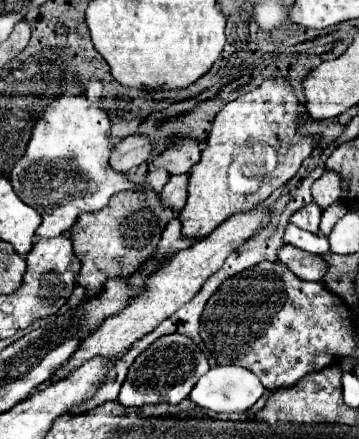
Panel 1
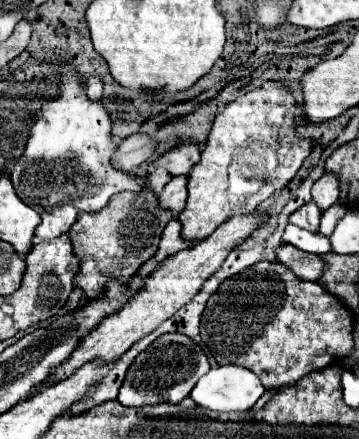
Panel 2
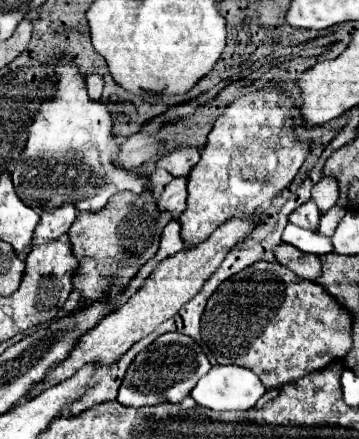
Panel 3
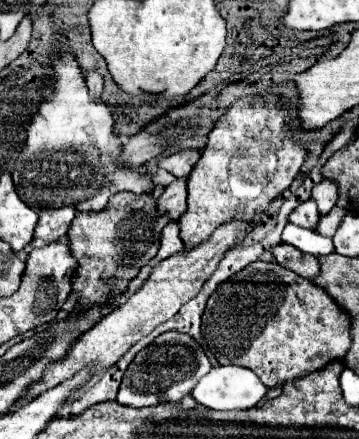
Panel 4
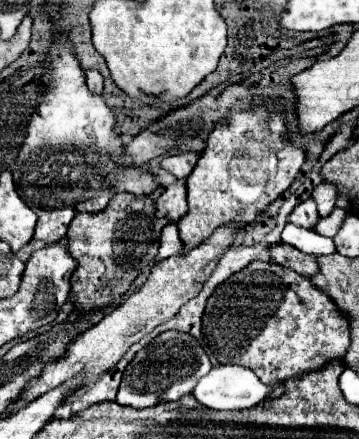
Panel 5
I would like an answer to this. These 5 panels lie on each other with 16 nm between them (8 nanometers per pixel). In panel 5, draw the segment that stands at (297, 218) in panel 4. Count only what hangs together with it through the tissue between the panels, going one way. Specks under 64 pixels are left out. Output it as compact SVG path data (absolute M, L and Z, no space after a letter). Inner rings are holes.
M312 198L300 202L290 214L290 222L300 228L312 228L318 220L320 220L320 216L316 212L316 202Z

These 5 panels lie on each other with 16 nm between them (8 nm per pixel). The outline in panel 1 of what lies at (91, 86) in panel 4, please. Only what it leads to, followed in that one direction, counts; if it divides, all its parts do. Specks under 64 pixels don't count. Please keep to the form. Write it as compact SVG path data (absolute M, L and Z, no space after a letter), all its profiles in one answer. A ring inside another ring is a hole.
M90 78L88 86L86 86L86 96L88 100L92 100L94 104L100 102L100 96L102 96L102 82L98 78Z

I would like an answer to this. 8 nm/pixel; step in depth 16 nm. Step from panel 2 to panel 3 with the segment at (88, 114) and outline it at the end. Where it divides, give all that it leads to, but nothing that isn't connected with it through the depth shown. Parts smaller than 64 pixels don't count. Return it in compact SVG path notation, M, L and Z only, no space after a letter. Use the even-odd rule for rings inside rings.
M64 56L56 62L56 94L50 96L46 102L42 102L40 112L34 116L30 128L28 128L28 140L26 146L18 158L18 164L12 172L14 188L24 204L28 204L32 210L40 214L40 222L37 225L32 242L25 251L18 253L18 257L25 261L29 252L42 242L50 242L60 238L68 232L72 220L78 212L98 212L108 204L108 198L116 192L130 190L134 194L140 194L150 188L150 178L140 176L138 172L124 170L114 164L114 158L120 150L120 140L112 134L112 114L102 104L102 100L92 100L86 90L84 76L76 68L74 60L70 56Z

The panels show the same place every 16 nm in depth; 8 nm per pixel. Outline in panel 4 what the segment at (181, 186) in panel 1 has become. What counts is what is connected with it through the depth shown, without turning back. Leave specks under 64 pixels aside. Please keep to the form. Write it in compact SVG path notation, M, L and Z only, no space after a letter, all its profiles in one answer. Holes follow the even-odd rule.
M176 180L166 186L162 196L156 200L156 208L160 208L160 216L168 214L170 220L176 222L186 212L186 182Z

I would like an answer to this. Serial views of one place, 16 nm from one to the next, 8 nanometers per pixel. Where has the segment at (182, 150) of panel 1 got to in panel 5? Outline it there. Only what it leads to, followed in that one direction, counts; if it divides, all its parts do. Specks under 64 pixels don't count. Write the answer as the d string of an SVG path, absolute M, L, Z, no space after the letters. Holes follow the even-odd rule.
M182 152L182 154L176 154L176 156L164 158L162 168L172 172L176 178L186 178L194 170L198 158L200 158L200 154L196 154L196 152Z

